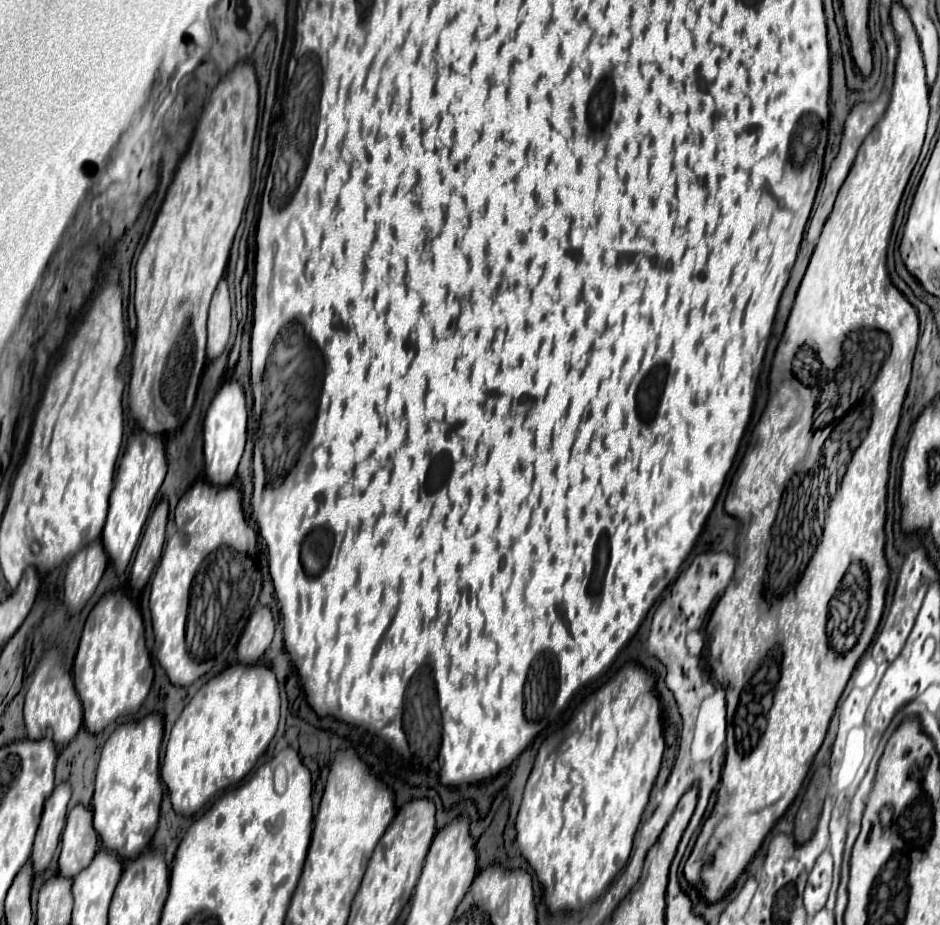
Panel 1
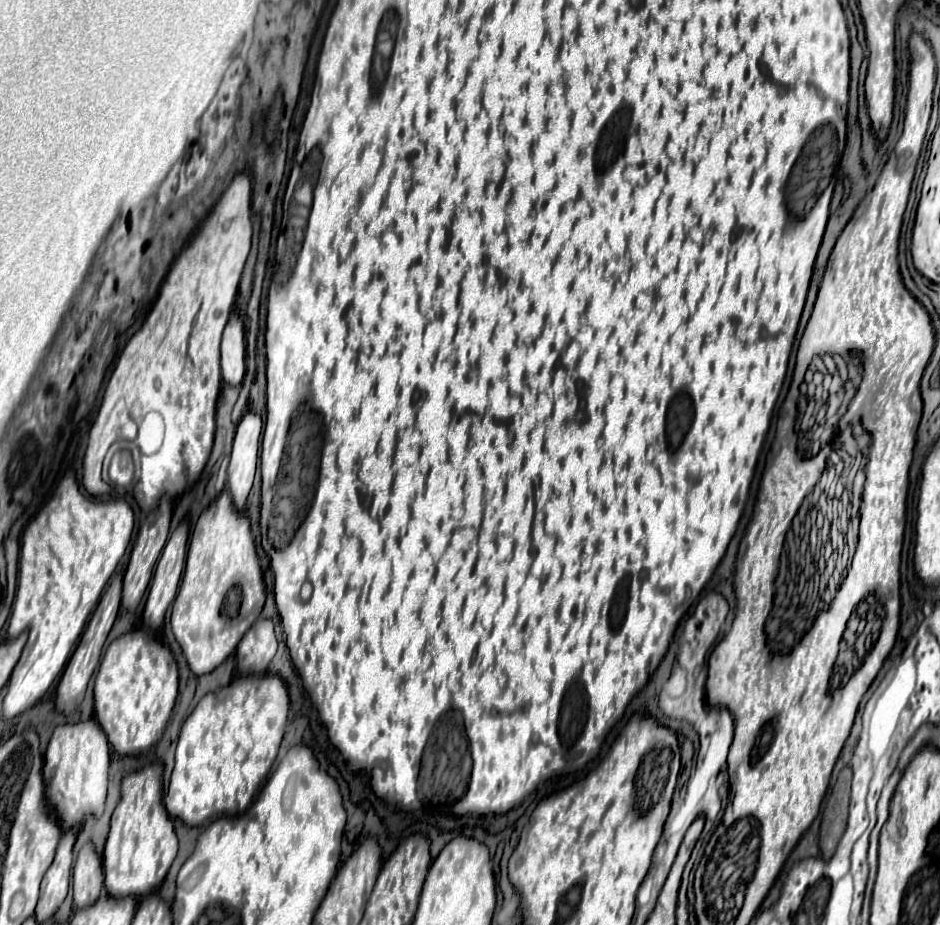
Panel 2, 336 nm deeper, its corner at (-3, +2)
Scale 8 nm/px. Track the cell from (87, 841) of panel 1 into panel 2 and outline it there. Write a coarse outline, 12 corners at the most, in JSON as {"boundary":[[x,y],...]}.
{"boundary":[[91,844],[73,868],[77,908],[97,902],[103,890],[103,862]]}

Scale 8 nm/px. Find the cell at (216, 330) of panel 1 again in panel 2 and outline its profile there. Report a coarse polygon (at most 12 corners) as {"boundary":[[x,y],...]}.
{"boundary":[[231,314],[221,340],[221,372],[231,386],[245,376],[245,328]]}

